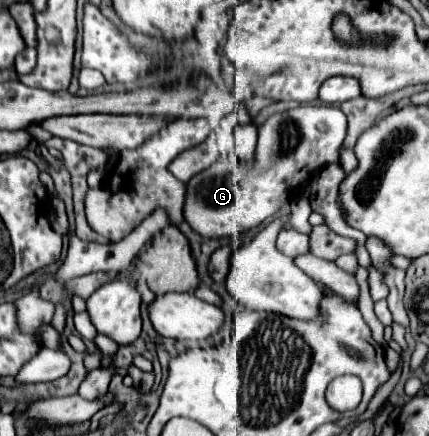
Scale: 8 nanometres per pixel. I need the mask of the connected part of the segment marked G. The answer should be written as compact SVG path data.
M298 106L294 110L284 110L272 114L258 128L258 144L254 158L242 162L236 154L220 156L212 166L194 174L186 182L184 196L184 220L194 232L204 238L230 238L240 236L264 220L272 218L280 206L288 200L290 192L302 190L310 180L310 208L324 216L324 224L340 236L357 242L356 257L364 268L371 264L365 247L366 236L359 230L352 230L338 206L338 186L344 170L338 164L340 146L346 138L346 116L334 106Z

